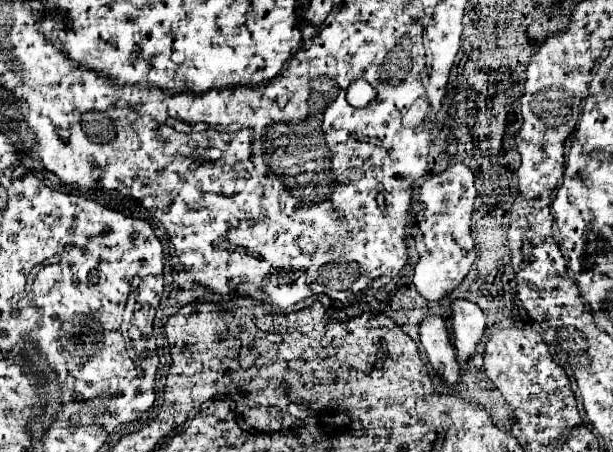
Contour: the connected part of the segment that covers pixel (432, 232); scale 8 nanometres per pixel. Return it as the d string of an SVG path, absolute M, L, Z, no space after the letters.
M451 164L443 172L431 176L417 188L417 200L413 202L411 238L415 240L419 260L415 264L413 284L427 300L441 300L449 294L469 272L475 260L475 248L471 238L471 214L473 200L477 196L473 184L473 172L463 164Z

